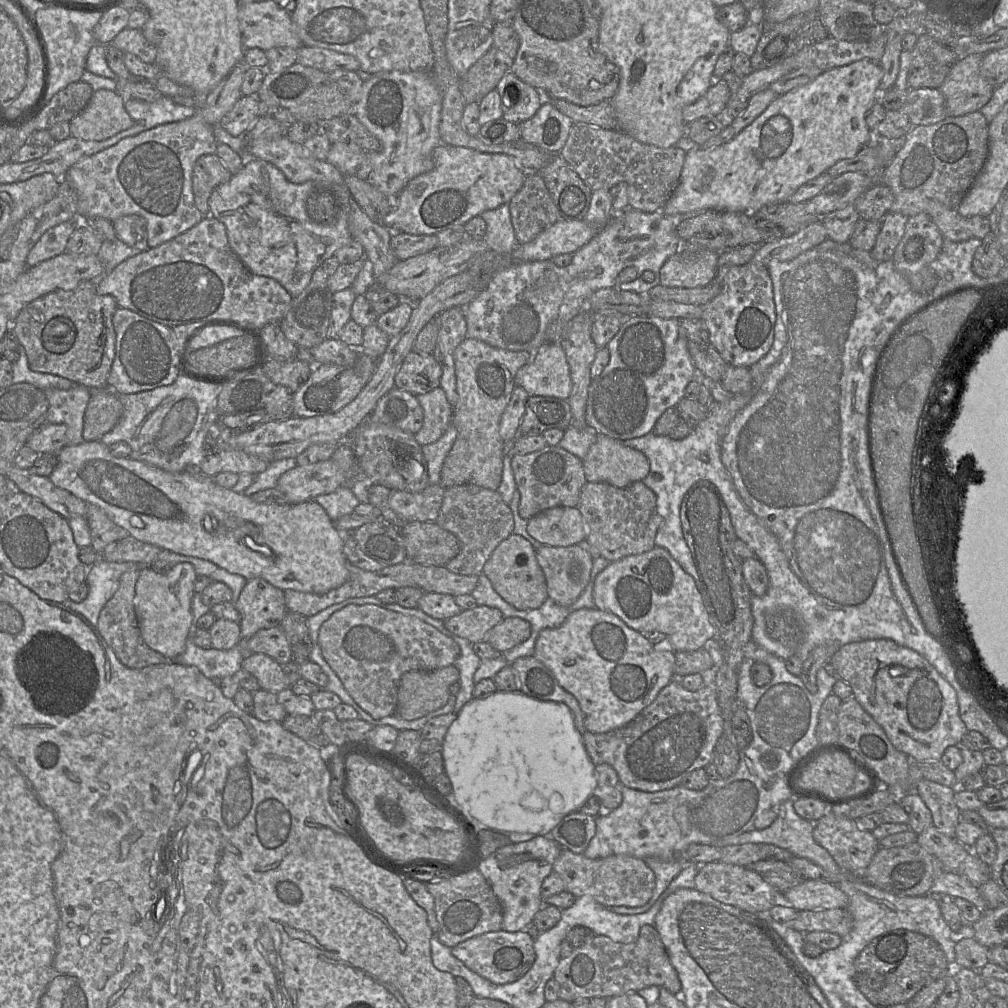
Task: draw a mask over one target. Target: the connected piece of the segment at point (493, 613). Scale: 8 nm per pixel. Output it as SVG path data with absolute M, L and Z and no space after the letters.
M477 605L473 609L462 610L444 621L445 627L453 634L465 638L471 644L486 640L490 630L505 618L496 608Z

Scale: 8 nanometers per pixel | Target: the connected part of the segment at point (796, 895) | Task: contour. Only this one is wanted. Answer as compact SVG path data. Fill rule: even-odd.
M824 879L803 880L783 894L798 912L846 908L848 904L847 895L838 885Z

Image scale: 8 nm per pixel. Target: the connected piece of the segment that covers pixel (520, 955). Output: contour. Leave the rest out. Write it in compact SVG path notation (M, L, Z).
M503 929L467 939L453 948L452 954L467 968L494 984L508 984L521 978L535 961L534 937L524 931Z

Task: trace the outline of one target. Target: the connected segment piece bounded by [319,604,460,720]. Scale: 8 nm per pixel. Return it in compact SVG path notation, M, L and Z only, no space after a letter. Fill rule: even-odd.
M374 604L347 605L334 612L320 627L319 644L324 659L340 678L346 691L376 720L395 713L399 682L404 673L413 670L436 670L453 665L460 655L459 645L434 626L417 617Z

